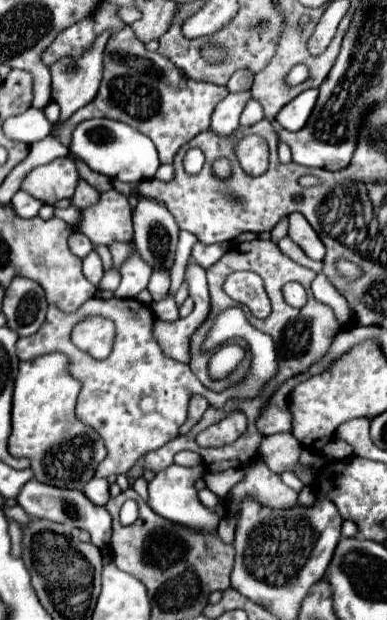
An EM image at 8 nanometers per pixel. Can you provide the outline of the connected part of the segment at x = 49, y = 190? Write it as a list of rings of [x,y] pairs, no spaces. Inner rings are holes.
[[[56,158],[30,170],[20,188],[44,204],[56,204],[62,198],[72,198],[76,182],[74,162],[70,158]]]

